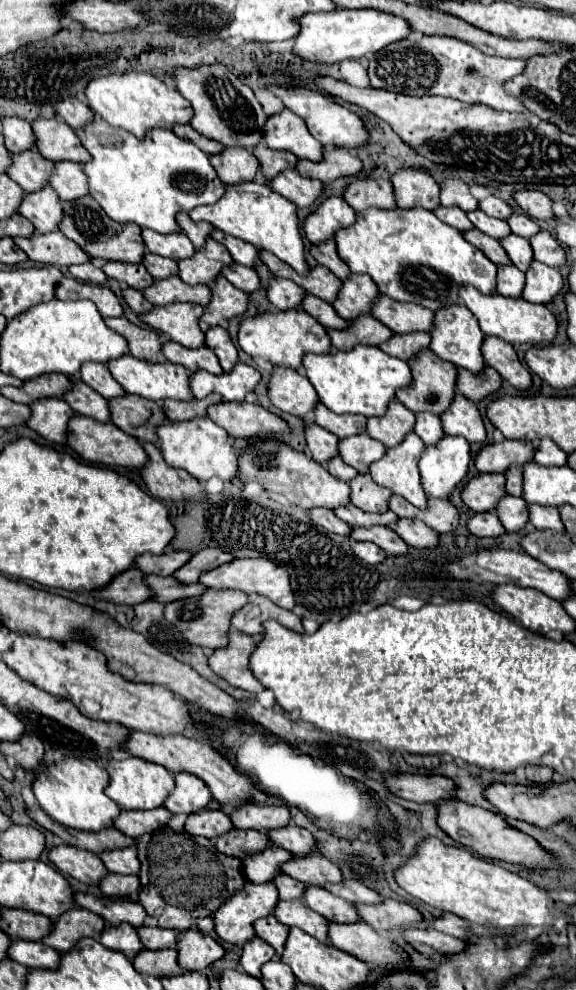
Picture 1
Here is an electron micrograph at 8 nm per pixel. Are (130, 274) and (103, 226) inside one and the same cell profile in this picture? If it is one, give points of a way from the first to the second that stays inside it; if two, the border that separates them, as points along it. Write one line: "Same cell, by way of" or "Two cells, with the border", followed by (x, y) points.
Two cells, with the border (102, 262), (121, 261), (133, 264), (142, 262)

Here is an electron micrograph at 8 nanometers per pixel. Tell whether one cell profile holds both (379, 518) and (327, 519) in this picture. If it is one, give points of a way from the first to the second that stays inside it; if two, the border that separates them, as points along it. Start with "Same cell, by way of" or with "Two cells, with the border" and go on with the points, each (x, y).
Two cells, with the border (333, 510), (338, 519), (345, 521), (351, 527)

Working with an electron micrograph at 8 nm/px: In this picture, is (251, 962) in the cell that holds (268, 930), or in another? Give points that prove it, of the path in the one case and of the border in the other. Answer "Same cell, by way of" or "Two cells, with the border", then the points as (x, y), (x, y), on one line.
Two cells, with the border (255, 936), (257, 938), (260, 938), (261, 940), (266, 941), (268, 945), (271, 945), (276, 950), (278, 957)

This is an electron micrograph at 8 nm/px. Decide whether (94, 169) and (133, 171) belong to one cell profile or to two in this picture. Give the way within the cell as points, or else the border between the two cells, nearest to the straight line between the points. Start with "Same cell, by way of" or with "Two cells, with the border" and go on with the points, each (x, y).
Same cell, by way of (114, 166)

